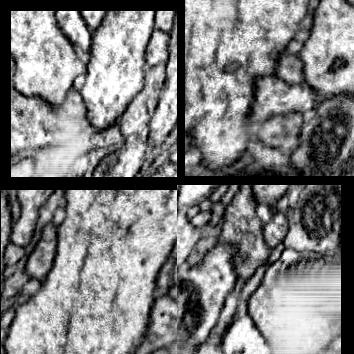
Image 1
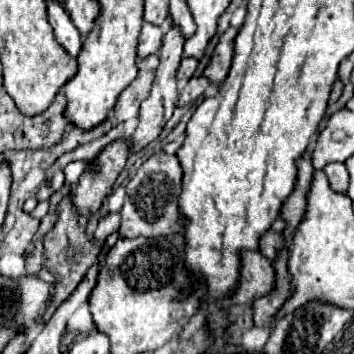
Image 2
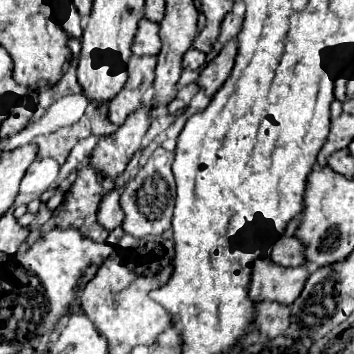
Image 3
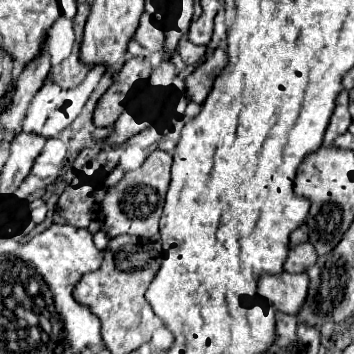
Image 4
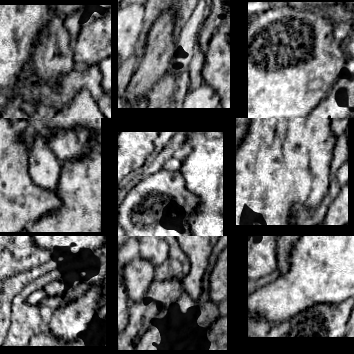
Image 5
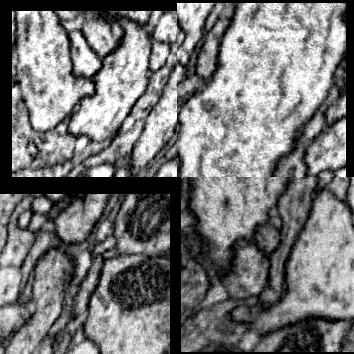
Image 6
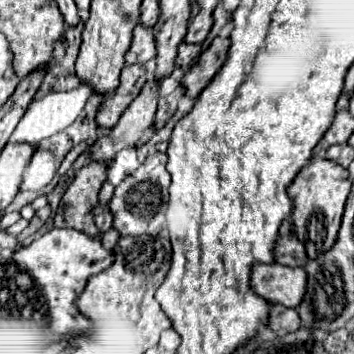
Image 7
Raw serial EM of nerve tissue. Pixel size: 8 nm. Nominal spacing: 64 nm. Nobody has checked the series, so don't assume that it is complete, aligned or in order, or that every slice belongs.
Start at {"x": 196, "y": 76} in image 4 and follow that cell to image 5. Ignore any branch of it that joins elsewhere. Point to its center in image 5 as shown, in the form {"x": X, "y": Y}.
{"x": 221, "y": 282}

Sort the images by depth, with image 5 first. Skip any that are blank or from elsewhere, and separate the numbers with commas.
5, 6, 2, 1, 3, 7, 4

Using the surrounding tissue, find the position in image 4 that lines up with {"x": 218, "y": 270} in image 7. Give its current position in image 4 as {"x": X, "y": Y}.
{"x": 220, "y": 275}

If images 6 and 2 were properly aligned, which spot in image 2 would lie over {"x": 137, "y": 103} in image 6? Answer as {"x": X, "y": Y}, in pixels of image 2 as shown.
{"x": 123, "y": 99}

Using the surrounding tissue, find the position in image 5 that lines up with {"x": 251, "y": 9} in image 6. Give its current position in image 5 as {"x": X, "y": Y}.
{"x": 257, "y": 121}

